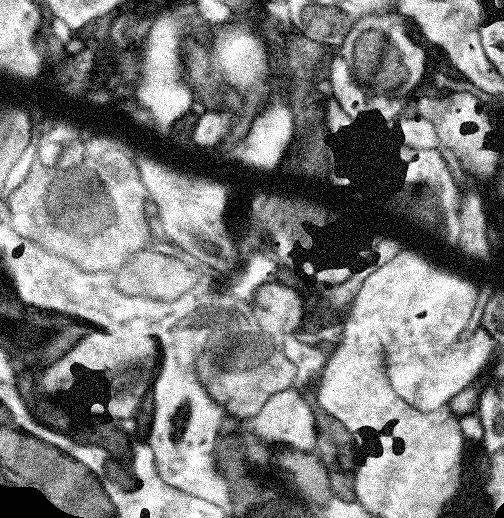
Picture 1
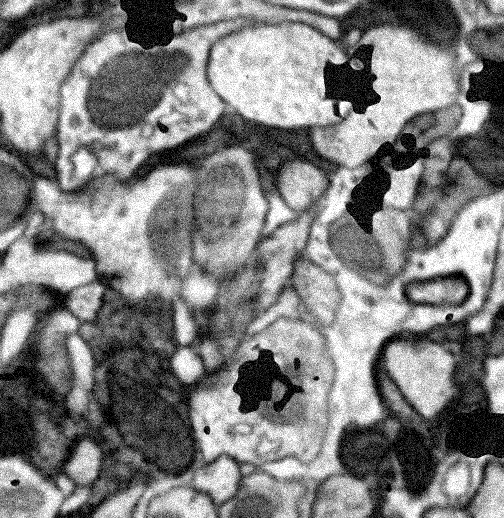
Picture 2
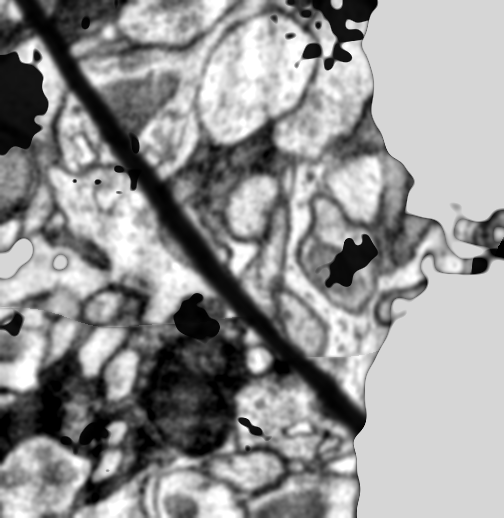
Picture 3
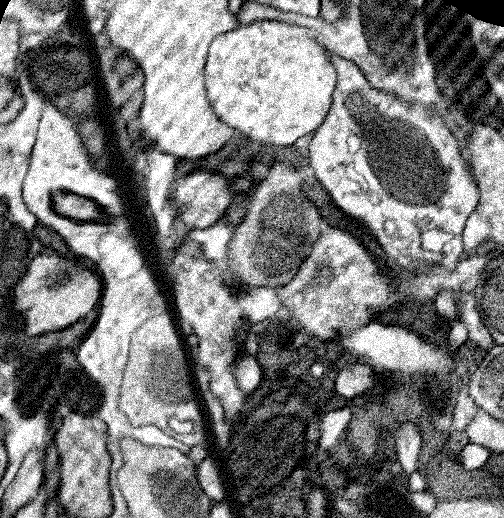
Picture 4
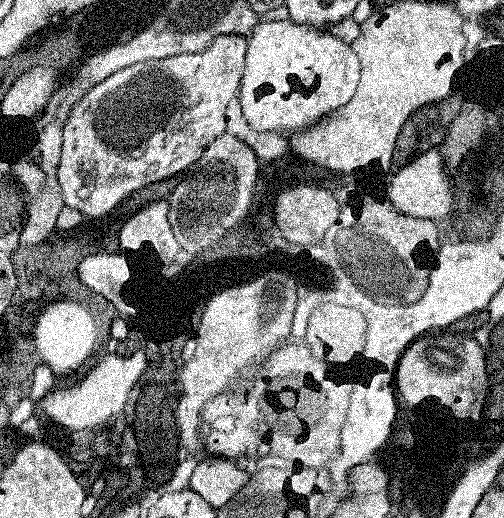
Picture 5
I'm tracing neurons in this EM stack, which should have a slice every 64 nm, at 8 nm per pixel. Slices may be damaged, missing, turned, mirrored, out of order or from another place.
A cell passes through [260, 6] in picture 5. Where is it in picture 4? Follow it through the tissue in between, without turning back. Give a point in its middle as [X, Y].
[333, 0]

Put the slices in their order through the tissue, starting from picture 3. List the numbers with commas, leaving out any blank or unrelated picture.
3, 2, 4, 1, 5

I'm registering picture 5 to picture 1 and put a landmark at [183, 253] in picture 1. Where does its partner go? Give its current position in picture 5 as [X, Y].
[295, 313]

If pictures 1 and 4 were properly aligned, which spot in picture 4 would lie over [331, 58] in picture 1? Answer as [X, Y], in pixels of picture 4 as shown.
[478, 342]

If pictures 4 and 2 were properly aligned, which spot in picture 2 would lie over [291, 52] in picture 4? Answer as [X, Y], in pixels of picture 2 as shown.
[277, 42]

